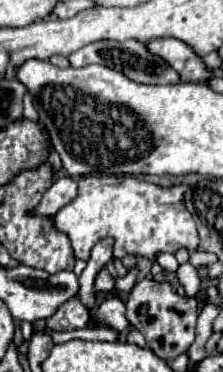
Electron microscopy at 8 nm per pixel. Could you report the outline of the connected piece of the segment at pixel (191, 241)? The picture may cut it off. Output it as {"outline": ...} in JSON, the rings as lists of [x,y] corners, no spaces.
{"outline":[[[83,176],[77,198],[63,206],[53,220],[55,226],[71,238],[79,260],[89,260],[91,248],[107,236],[115,240],[113,258],[119,260],[127,254],[155,260],[161,252],[175,254],[179,248],[195,252],[199,236],[195,220],[183,204],[187,188],[187,184],[163,188],[135,176]]]}

